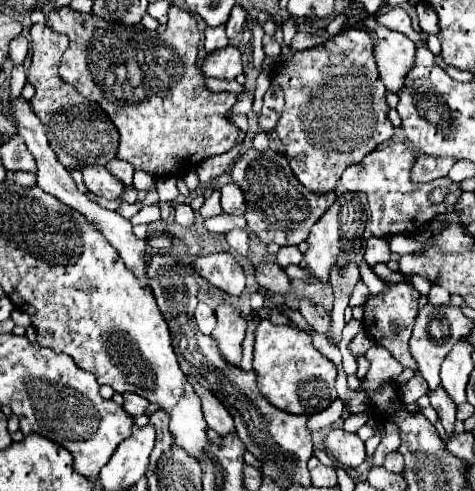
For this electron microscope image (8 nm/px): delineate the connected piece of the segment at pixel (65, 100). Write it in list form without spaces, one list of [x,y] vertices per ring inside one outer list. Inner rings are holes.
[[[34,24],[30,28],[30,40],[32,64],[26,74],[28,82],[36,88],[30,104],[36,116],[44,120],[44,126],[48,128],[48,142],[52,144],[52,150],[56,152],[60,164],[64,164],[68,170],[80,170],[94,164],[106,166],[110,160],[116,158],[120,134],[116,132],[116,126],[112,124],[108,114],[96,102],[84,98],[58,76],[58,62],[68,48],[68,38],[64,34],[52,32],[44,24]]]

